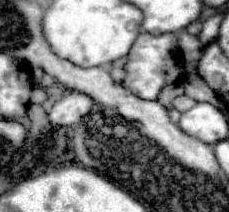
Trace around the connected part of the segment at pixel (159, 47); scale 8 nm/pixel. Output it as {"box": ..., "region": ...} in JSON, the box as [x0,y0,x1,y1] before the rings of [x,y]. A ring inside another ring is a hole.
{"box":[124,33,180,99],"region":[[[140,33],[130,49],[130,61],[124,69],[128,73],[124,83],[130,91],[134,91],[134,95],[142,99],[156,99],[164,85],[174,83],[174,69],[180,71],[180,67],[176,65],[176,35],[168,33],[154,37],[150,33]]]}

